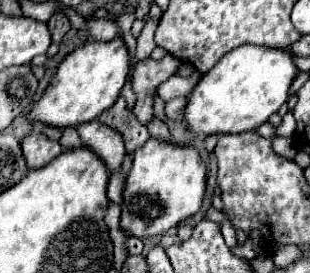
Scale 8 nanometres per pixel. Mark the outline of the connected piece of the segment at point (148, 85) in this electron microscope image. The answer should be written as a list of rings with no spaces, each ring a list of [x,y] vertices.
[[[166,54],[162,60],[146,58],[136,64],[132,72],[132,90],[136,94],[136,104],[132,112],[142,124],[148,124],[152,118],[154,90],[174,74],[178,64],[180,60],[172,54]]]

